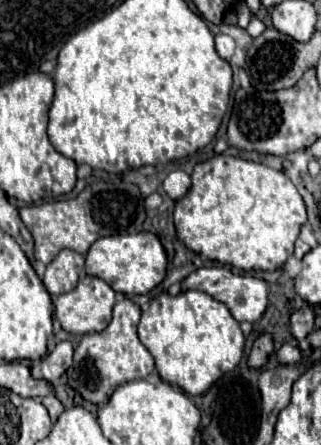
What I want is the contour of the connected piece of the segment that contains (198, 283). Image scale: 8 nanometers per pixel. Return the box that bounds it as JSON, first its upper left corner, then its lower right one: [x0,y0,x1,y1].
[181,266,269,322]

